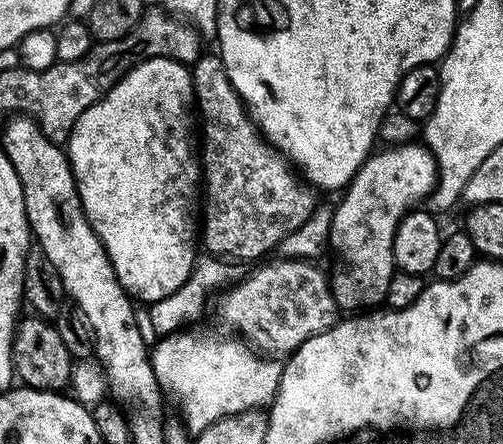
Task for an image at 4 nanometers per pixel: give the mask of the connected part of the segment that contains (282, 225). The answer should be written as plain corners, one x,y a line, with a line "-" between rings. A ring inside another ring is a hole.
201,55
190,68
192,94
198,116
204,119
204,144
202,140
202,244
216,257
233,262
259,261
268,251
279,249
280,243
292,231
298,230
318,209
317,189
305,182
294,171
293,165
281,156
260,134
248,109
241,102
226,74
219,55

